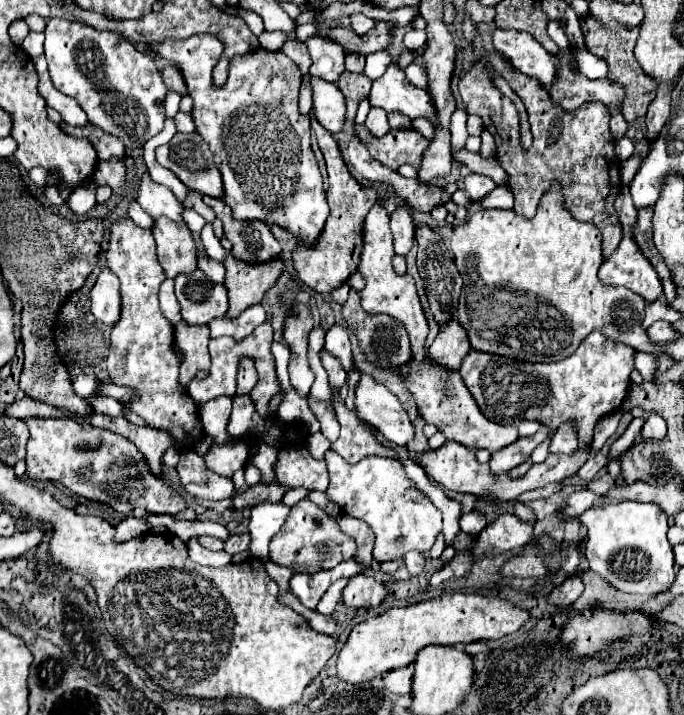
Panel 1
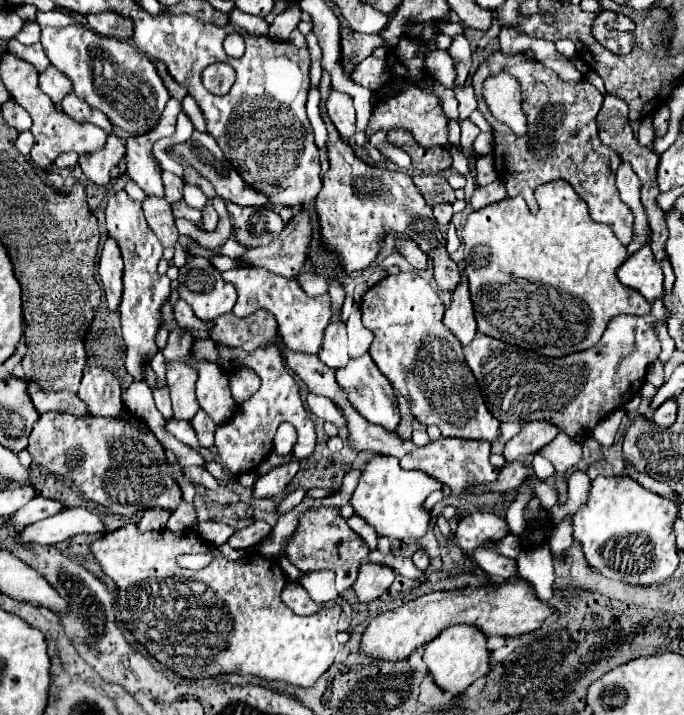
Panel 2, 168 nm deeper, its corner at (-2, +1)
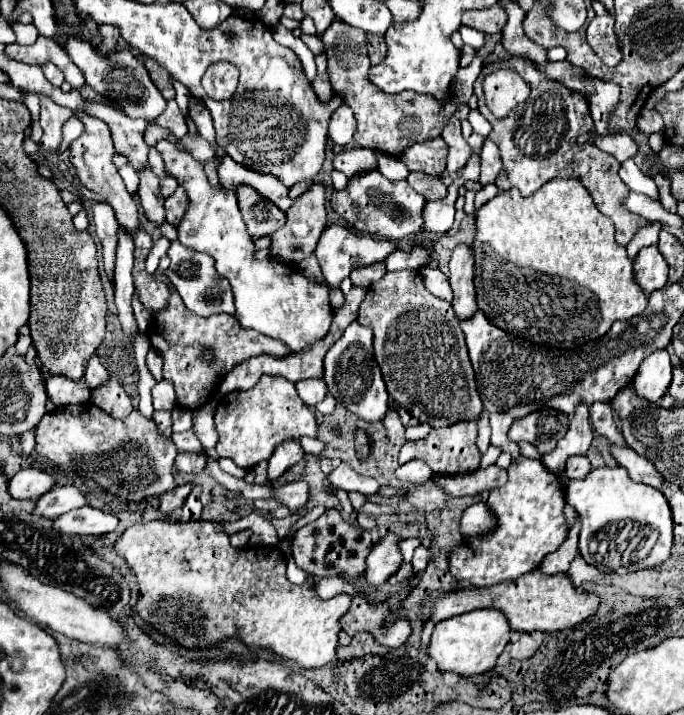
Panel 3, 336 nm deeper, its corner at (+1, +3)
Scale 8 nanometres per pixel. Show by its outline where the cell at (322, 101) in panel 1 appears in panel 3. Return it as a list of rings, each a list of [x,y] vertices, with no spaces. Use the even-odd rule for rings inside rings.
[[[341,104],[333,114],[331,114],[331,122],[329,122],[329,138],[337,144],[337,146],[347,146],[353,140],[353,132],[355,132],[355,116],[351,112],[351,108],[347,104]]]

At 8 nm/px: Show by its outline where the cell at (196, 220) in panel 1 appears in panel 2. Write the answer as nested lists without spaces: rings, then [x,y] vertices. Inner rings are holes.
[[[162,172],[162,182],[164,182],[164,198],[166,198],[170,204],[178,202],[178,200],[182,198],[184,182],[182,182],[178,176],[170,174],[170,172]]]

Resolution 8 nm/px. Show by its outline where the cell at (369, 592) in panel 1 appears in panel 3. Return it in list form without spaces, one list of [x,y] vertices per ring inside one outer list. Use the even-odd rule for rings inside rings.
[[[389,534],[377,546],[373,546],[367,558],[367,570],[365,570],[367,584],[377,588],[397,572],[397,568],[401,566],[401,554],[399,554],[397,542],[399,538]]]

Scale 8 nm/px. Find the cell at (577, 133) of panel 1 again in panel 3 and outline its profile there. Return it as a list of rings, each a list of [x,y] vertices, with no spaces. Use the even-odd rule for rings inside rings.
[[[511,56],[511,70],[519,72],[529,82],[531,94],[527,102],[519,104],[505,118],[495,118],[485,106],[483,90],[481,90],[481,80],[483,80],[485,70],[481,70],[481,76],[475,82],[475,96],[479,100],[479,112],[491,122],[493,132],[489,134],[489,138],[501,150],[503,172],[499,172],[495,180],[497,188],[499,190],[517,188],[523,196],[531,196],[535,190],[539,190],[545,182],[553,178],[577,178],[593,196],[597,210],[613,220],[615,242],[621,246],[627,246],[635,230],[649,222],[627,210],[625,198],[629,196],[629,188],[617,174],[621,164],[615,160],[615,156],[599,150],[591,142],[577,144],[577,138],[581,134],[595,132],[587,98],[579,92],[565,88],[561,82],[547,78],[539,68],[535,68],[535,62],[527,58]]]

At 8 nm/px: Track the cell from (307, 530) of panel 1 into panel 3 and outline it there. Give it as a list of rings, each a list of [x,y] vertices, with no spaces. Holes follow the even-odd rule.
[[[327,508],[315,522],[303,526],[293,538],[293,558],[295,564],[315,578],[325,576],[359,576],[365,572],[365,560],[371,552],[371,534],[361,530],[349,522],[345,522],[339,514],[339,508]]]

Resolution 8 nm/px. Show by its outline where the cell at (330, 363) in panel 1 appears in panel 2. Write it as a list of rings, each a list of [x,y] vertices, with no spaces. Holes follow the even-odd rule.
[[[338,310],[332,314],[330,326],[326,328],[324,348],[320,350],[320,360],[328,364],[328,368],[342,368],[348,362],[348,348],[346,348],[346,324],[342,322],[342,312]]]

